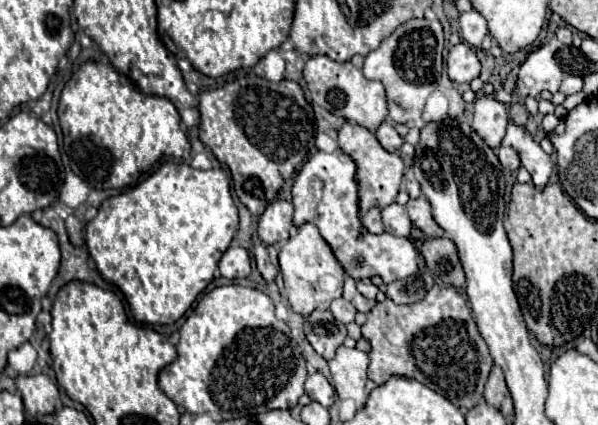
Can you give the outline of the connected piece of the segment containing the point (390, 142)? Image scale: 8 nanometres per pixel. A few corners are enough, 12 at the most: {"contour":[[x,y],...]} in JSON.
{"contour":[[383,121],[375,137],[387,151],[399,151],[403,139],[393,121]]}

